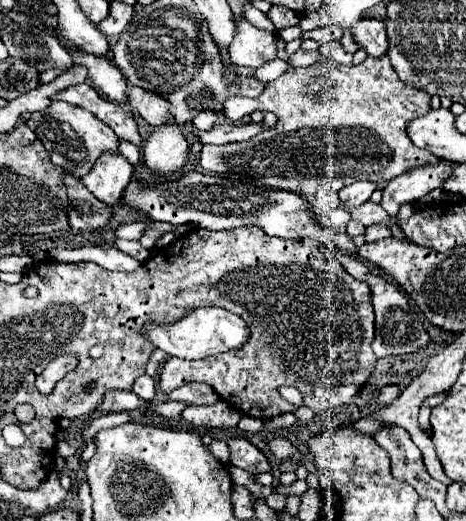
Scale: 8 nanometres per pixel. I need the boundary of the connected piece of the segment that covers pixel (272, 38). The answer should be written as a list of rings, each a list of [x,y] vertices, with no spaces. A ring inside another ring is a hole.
[[[233,17],[233,23],[235,23],[237,31],[229,45],[231,63],[243,65],[243,67],[253,67],[253,69],[275,59],[277,39],[291,41],[291,39],[301,37],[301,33],[303,33],[299,27],[287,27],[287,29],[277,31],[277,35],[275,35],[275,31],[257,29],[245,17]]]

